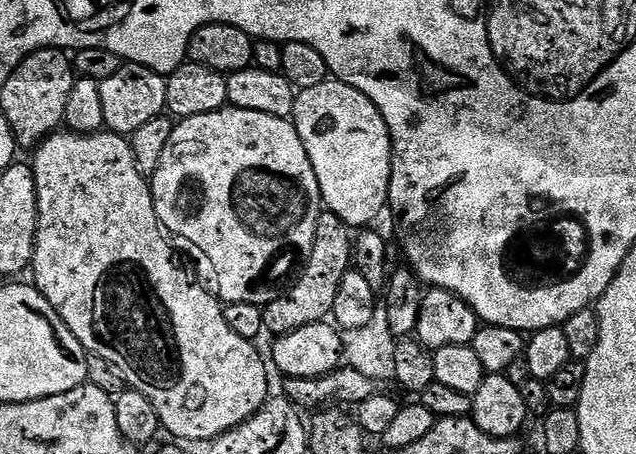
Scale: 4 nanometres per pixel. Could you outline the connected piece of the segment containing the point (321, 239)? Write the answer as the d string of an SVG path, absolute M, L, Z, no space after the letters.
M333 224L331 231L320 232L312 240L312 249L308 252L307 264L303 269L302 275L296 280L295 287L291 291L289 299L275 301L271 305L266 304L262 308L262 322L274 325L277 331L284 330L292 325L306 325L307 323L317 323L326 320L333 312L339 288L344 279L344 275L350 270L351 263L351 243L343 239L341 234L346 233L344 224Z

